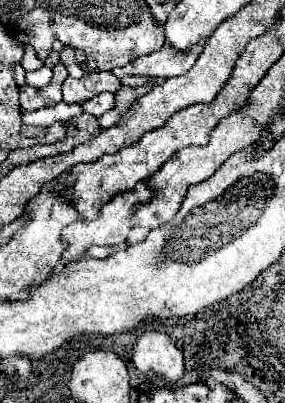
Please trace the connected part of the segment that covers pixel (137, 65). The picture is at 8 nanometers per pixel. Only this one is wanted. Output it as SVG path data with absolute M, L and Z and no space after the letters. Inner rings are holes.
M164 45L162 51L138 57L124 67L116 67L114 73L118 73L118 77L146 75L146 77L166 77L168 79L168 77L186 73L194 65L200 51L202 47L198 45L198 49L192 49L190 53L174 53L174 49Z

